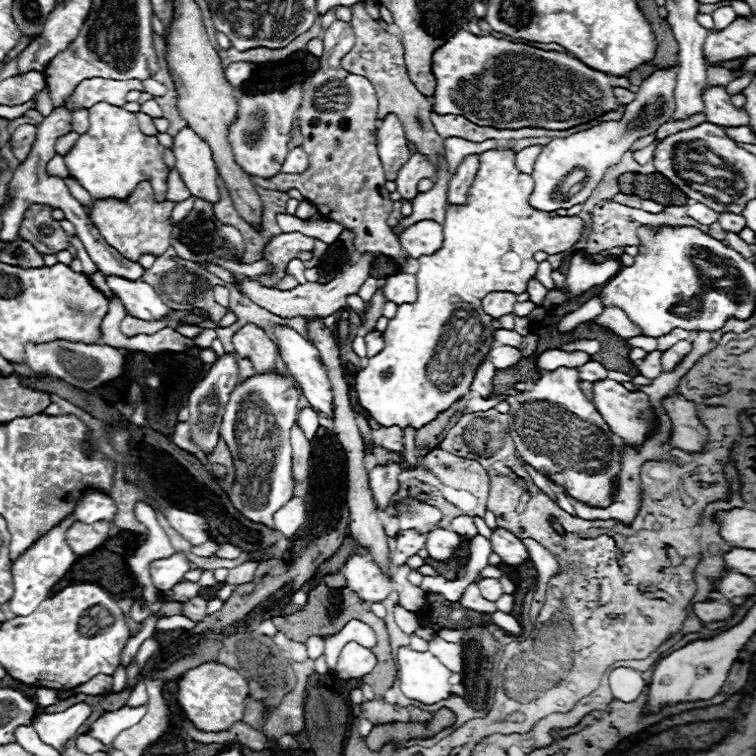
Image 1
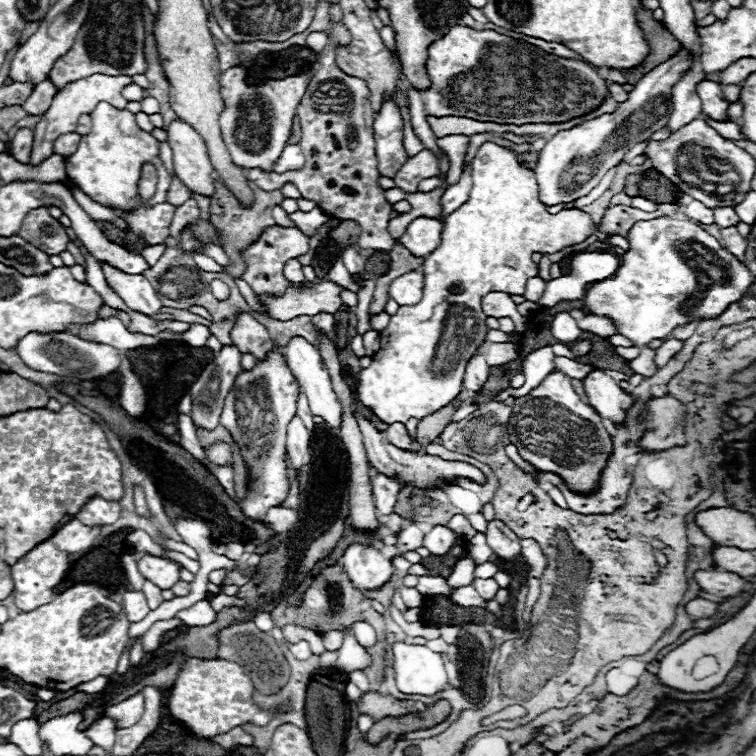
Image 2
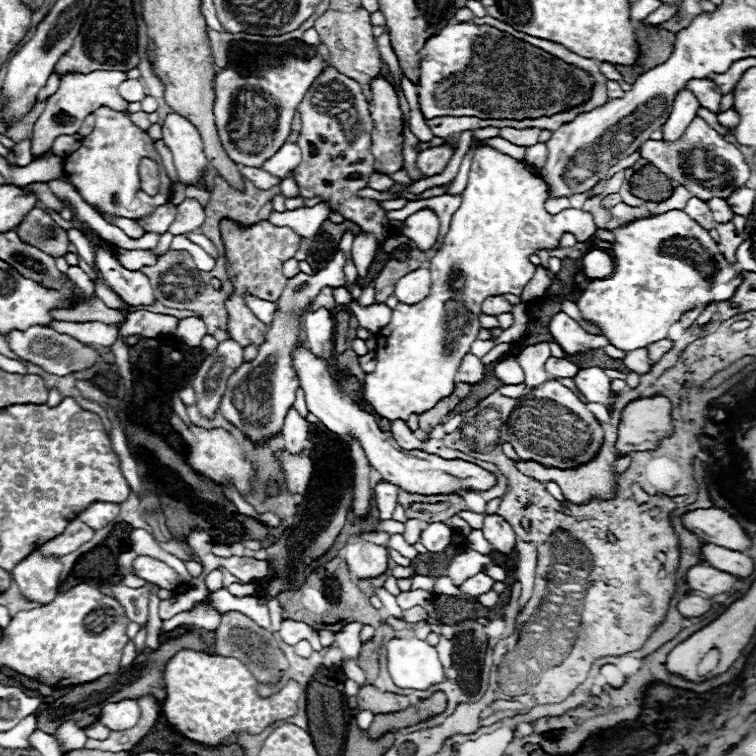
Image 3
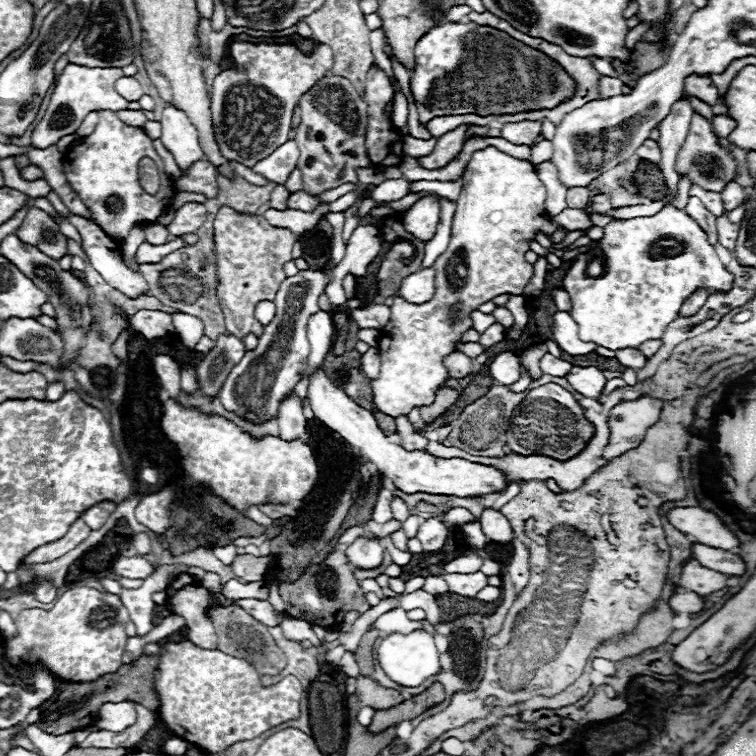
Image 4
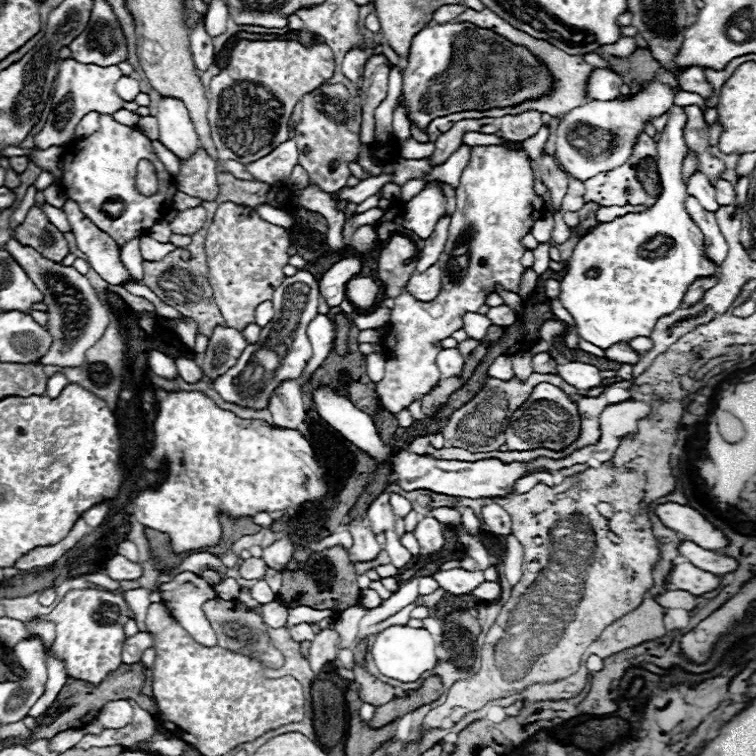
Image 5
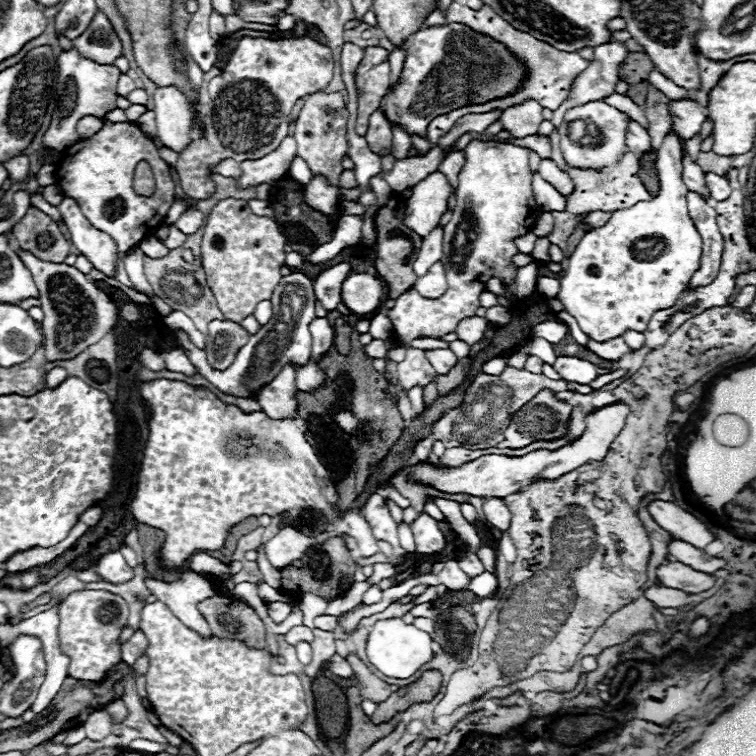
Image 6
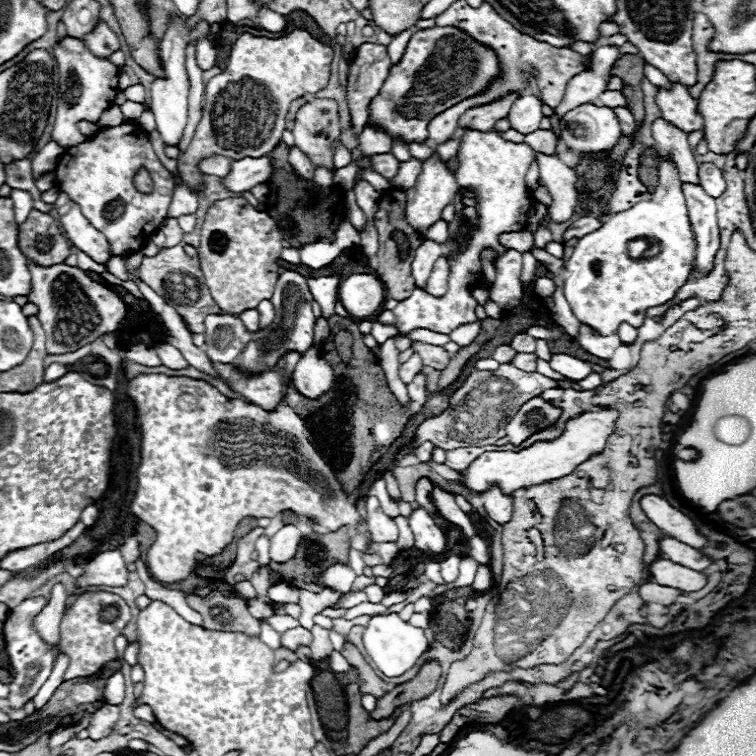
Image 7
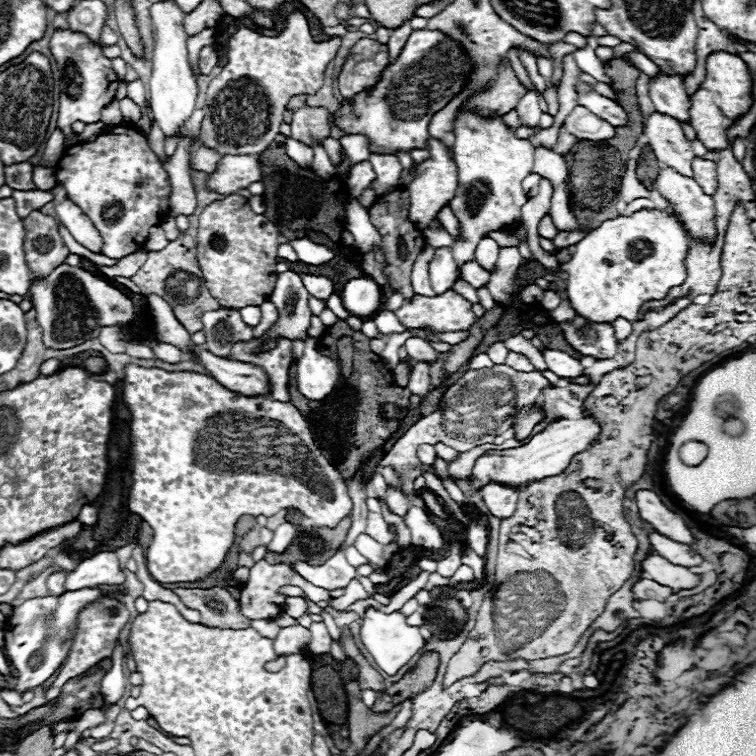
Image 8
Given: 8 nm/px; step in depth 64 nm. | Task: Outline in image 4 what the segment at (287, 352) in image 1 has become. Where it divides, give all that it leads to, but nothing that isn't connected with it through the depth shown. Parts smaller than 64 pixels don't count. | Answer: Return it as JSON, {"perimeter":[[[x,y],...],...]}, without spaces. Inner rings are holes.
{"perimeter":[[[318,366],[310,374],[308,384],[308,400],[310,408],[316,414],[316,418],[326,424],[332,432],[338,432],[344,440],[348,440],[368,462],[372,462],[378,472],[388,478],[398,490],[406,494],[426,492],[426,494],[444,494],[444,496],[484,496],[492,492],[500,492],[504,488],[504,476],[500,470],[476,462],[468,462],[462,458],[436,458],[422,450],[404,450],[396,444],[394,436],[384,434],[378,428],[378,422],[370,410],[364,410],[358,406],[350,396],[346,396],[344,390],[340,390],[324,372],[322,366]]]}

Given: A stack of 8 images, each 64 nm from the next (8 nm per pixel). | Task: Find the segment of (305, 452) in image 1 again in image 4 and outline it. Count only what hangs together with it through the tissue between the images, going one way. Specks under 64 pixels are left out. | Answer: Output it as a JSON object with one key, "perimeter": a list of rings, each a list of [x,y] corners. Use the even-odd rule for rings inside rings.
{"perimeter":[[[292,394],[282,406],[280,406],[280,416],[278,416],[278,426],[280,426],[280,436],[284,440],[296,440],[296,438],[304,438],[306,436],[306,418],[302,414],[302,406],[296,398],[296,394]]]}

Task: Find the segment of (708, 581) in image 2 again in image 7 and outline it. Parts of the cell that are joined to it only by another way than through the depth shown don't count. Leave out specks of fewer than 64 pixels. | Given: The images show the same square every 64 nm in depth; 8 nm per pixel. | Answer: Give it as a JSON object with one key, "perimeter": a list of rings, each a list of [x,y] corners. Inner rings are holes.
{"perimeter":[[[656,560],[652,564],[652,578],[660,586],[670,586],[682,592],[696,592],[706,586],[708,576],[702,572],[696,572],[692,568],[686,568],[682,564],[670,562],[670,560]]]}

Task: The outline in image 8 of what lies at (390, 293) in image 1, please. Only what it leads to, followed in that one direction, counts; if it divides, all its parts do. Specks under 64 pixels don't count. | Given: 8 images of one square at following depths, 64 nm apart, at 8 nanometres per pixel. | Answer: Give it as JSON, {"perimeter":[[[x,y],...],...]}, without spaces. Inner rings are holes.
{"perimeter":[[[438,248],[436,256],[430,264],[430,284],[436,294],[444,294],[458,276],[456,262],[452,258],[450,248]]]}

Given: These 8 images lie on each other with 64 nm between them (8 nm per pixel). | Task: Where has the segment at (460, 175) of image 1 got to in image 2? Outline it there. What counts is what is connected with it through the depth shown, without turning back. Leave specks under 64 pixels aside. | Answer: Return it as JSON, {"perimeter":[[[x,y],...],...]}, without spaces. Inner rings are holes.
{"perimeter":[[[472,164],[462,168],[462,176],[456,184],[452,184],[444,196],[442,196],[442,220],[454,212],[456,208],[460,208],[466,200],[468,200],[468,192],[472,188]]]}

